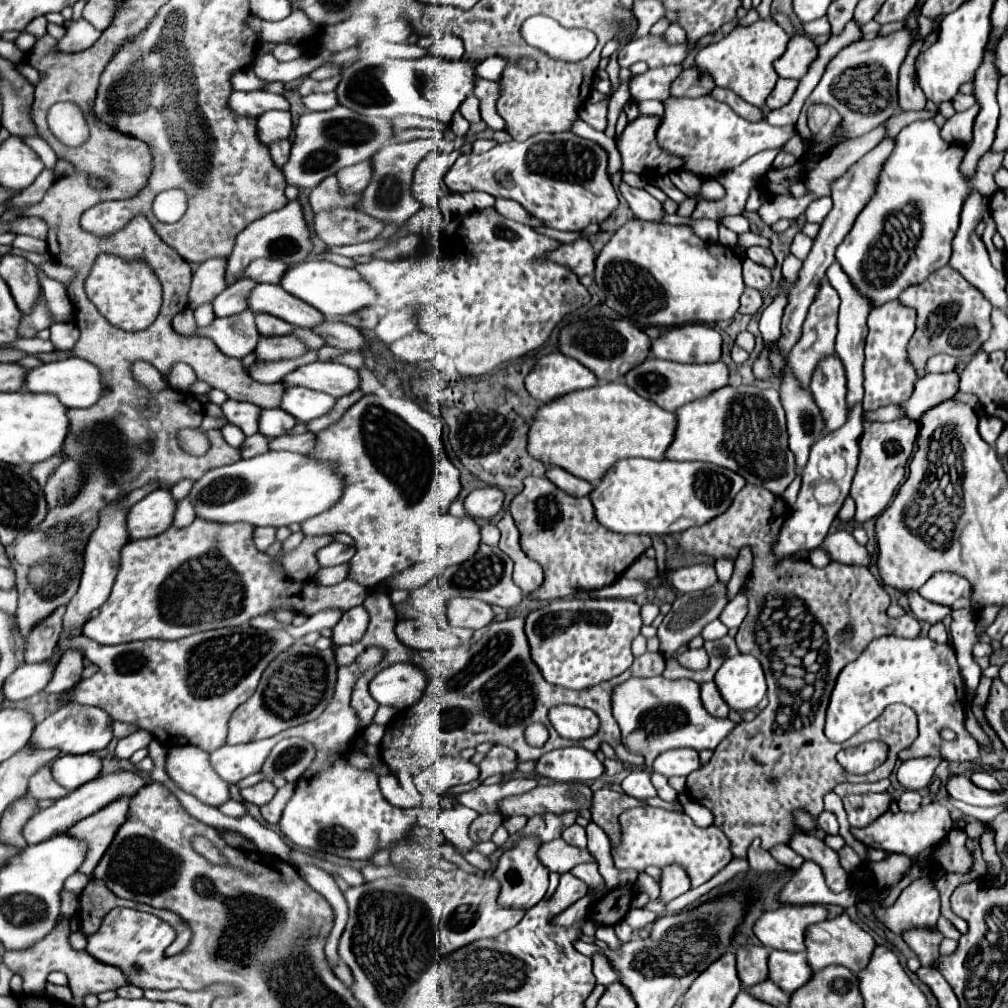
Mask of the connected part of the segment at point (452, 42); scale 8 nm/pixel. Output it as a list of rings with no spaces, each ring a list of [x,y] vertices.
[[[444,35],[428,49],[428,54],[438,55],[442,59],[460,59],[464,55],[464,47],[458,37]]]

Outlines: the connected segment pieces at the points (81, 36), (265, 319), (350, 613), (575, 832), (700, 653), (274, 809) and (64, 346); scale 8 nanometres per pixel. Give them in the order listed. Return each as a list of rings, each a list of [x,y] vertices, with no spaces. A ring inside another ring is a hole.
[[[86,19],[80,21],[66,21],[66,35],[58,41],[56,49],[62,53],[74,53],[74,51],[84,51],[92,47],[98,37],[102,35],[98,29],[94,29]]]
[[[260,313],[256,315],[256,325],[258,325],[258,331],[262,337],[270,337],[270,335],[290,335],[294,331],[294,327],[278,317],[272,317],[272,315],[266,315],[266,313]]]
[[[362,605],[354,607],[343,613],[340,623],[336,623],[334,635],[332,635],[332,643],[334,645],[354,643],[354,641],[362,639],[366,627],[368,627],[368,613],[366,613],[366,609]]]
[[[574,823],[574,825],[568,827],[568,829],[564,829],[562,839],[564,839],[568,845],[580,847],[580,849],[584,849],[584,847],[586,847],[586,841],[588,841],[588,839],[586,839],[586,829],[580,827],[578,823]]]
[[[690,649],[682,655],[678,655],[678,661],[686,667],[686,669],[694,669],[694,671],[702,671],[708,667],[708,653],[706,649]]]
[[[286,783],[282,789],[278,789],[278,793],[274,795],[274,799],[272,799],[270,803],[266,803],[266,805],[260,807],[262,817],[264,817],[268,823],[278,823],[280,817],[282,817],[284,807],[286,807],[286,803],[288,803],[290,797],[292,797],[292,793],[294,793],[294,783]]]
[[[52,323],[50,325],[50,341],[54,343],[54,349],[60,351],[68,351],[74,347],[74,343],[78,341],[78,327],[74,323]]]

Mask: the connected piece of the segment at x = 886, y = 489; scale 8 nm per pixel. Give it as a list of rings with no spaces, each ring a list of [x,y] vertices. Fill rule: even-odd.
[[[906,419],[892,423],[872,423],[872,425],[864,423],[864,433],[860,439],[860,465],[850,489],[850,497],[856,501],[856,517],[854,517],[856,523],[866,523],[868,519],[876,517],[890,505],[894,493],[904,483],[918,427],[920,427],[918,423]]]

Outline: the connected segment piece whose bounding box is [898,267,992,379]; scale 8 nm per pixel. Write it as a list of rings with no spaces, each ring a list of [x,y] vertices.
[[[942,267],[928,275],[926,281],[906,287],[898,301],[904,307],[914,307],[916,311],[916,331],[908,343],[908,359],[914,371],[918,371],[918,379],[926,375],[926,361],[930,355],[946,353],[956,359],[970,357],[990,335],[990,303],[982,297],[982,293],[972,287],[960,273],[950,267]]]

